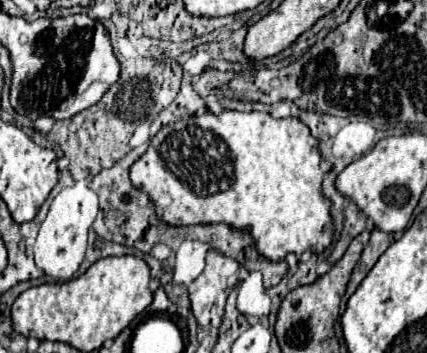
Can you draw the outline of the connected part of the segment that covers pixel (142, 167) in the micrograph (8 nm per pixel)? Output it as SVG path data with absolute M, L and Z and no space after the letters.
M225 110L223 114L215 116L211 112L205 112L203 116L191 116L187 120L181 120L181 122L175 122L175 124L169 124L169 126L163 126L157 136L151 140L147 152L131 166L131 182L135 188L143 190L149 194L149 198L153 200L155 204L155 210L157 210L157 218L161 218L163 222L171 224L171 226L187 226L187 224L217 224L217 222L223 222L223 224L229 224L233 228L239 228L239 230L247 230L253 240L255 240L255 246L259 250L259 254L263 254L267 260L283 260L289 252L295 252L297 256L305 254L305 252L311 252L311 254L323 254L331 242L333 242L333 236L335 236L335 226L333 226L333 220L329 216L329 208L331 208L331 202L323 196L323 190L321 190L321 182L323 182L323 170L321 170L321 152L319 152L319 140L309 132L307 124L303 124L299 118L295 116L287 116L287 118L273 118L271 114L267 112L233 112L233 110Z

